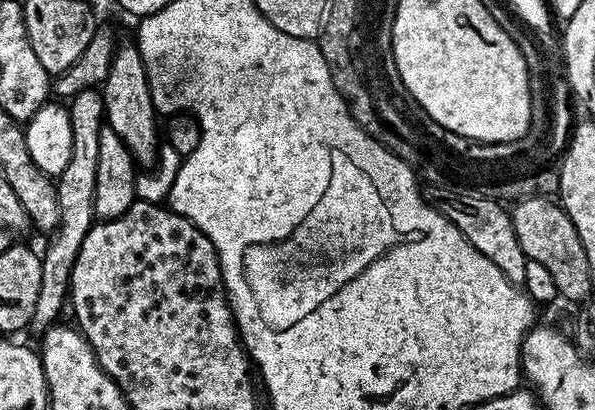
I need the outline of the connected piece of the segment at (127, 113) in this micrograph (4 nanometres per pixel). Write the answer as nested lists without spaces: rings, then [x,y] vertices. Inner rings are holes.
[[[123,43],[115,51],[112,67],[108,70],[106,80],[100,85],[102,100],[106,103],[105,123],[128,146],[130,157],[135,165],[150,166],[158,159],[160,147],[160,120],[157,120],[156,109],[150,97],[150,87],[146,77],[146,67],[142,64],[142,56],[138,53],[137,43]]]

